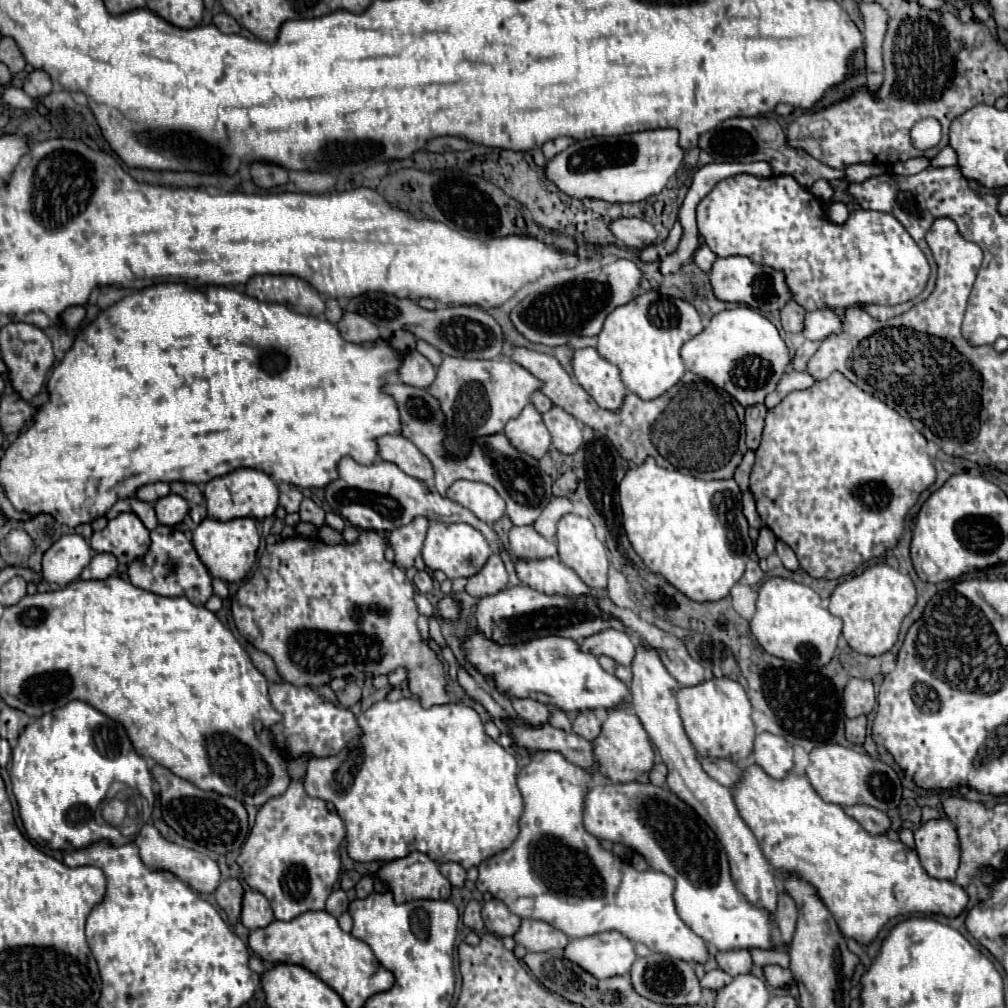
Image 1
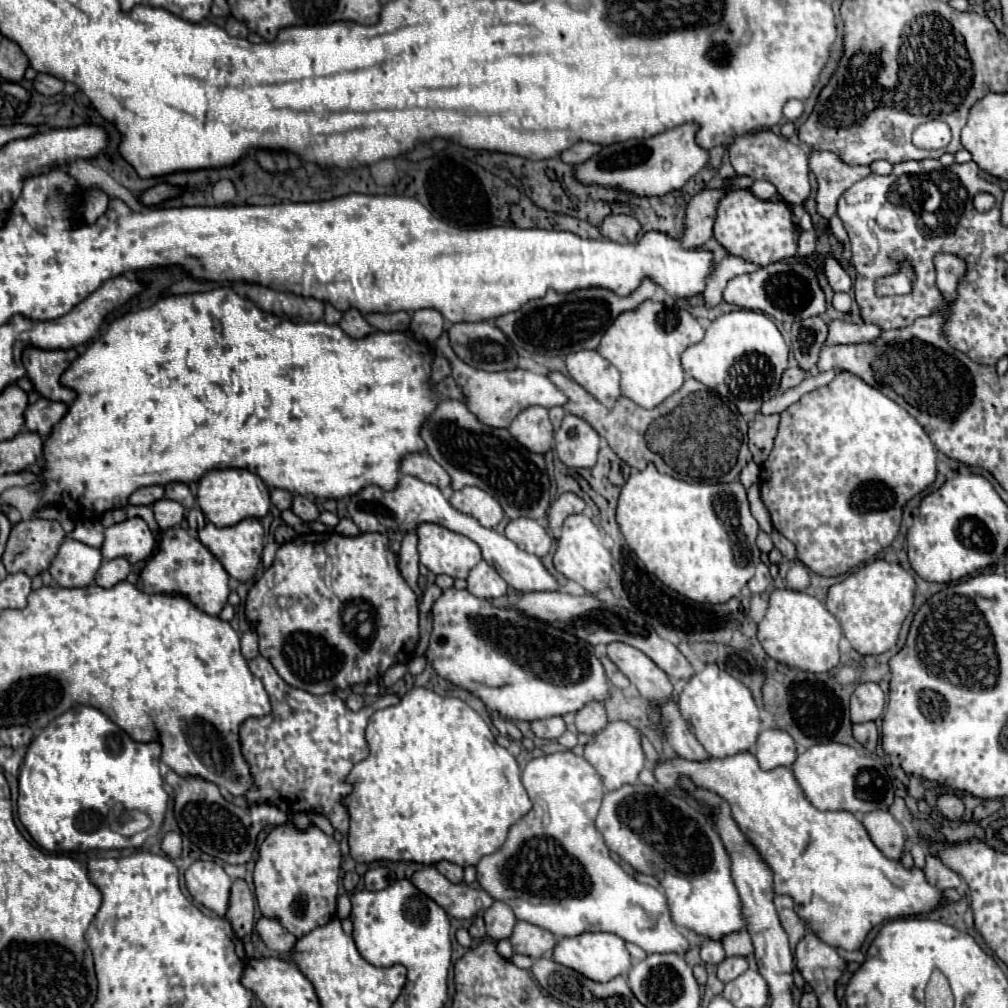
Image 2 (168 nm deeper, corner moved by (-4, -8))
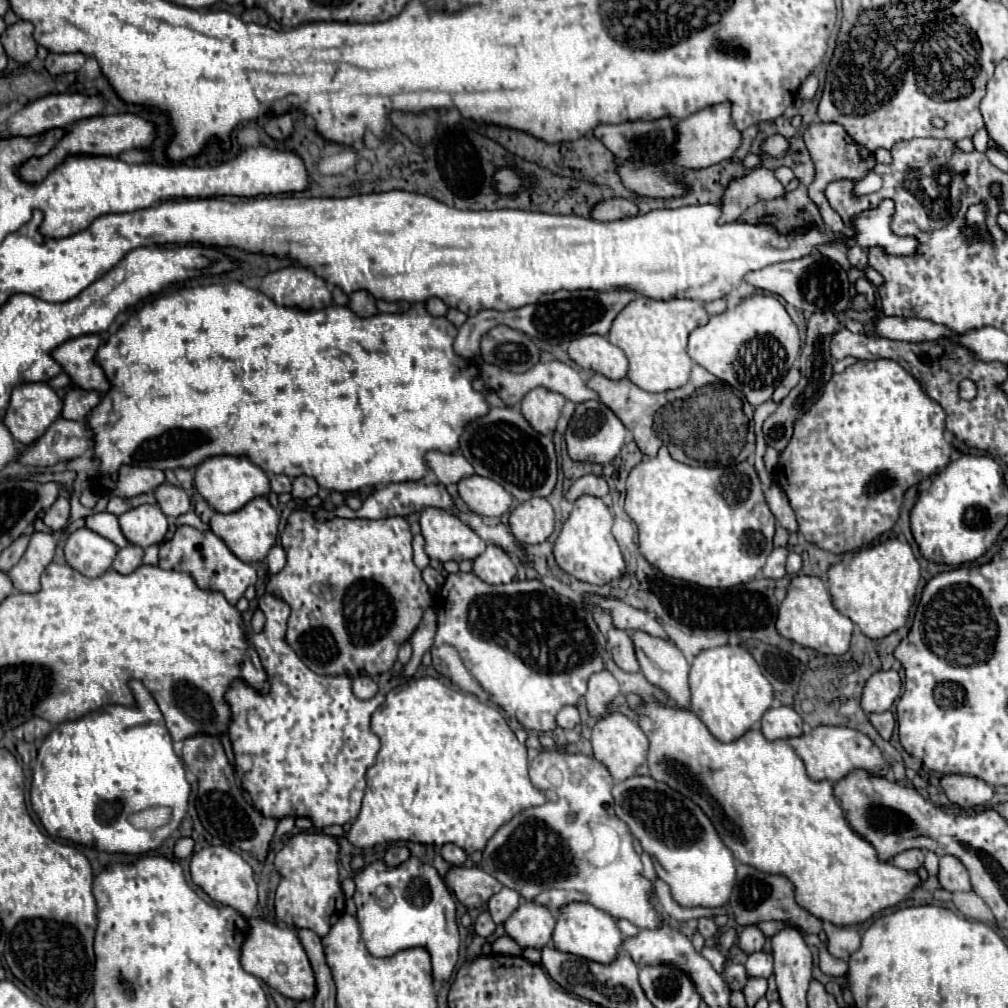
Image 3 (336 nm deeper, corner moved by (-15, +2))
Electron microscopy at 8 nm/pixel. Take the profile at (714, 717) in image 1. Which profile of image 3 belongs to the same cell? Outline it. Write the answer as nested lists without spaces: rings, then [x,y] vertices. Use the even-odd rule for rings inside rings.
[[[723,645],[701,651],[689,671],[691,711],[707,725],[711,735],[723,743],[743,737],[749,729],[759,725],[763,711],[773,703],[771,683],[761,673],[755,659],[739,645]]]

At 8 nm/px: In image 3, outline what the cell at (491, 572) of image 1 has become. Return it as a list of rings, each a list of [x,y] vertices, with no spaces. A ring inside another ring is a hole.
[[[487,545],[487,549],[473,561],[473,573],[491,585],[511,583],[517,569],[513,559],[495,545]]]

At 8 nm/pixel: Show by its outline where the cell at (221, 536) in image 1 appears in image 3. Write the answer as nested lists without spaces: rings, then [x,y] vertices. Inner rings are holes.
[[[255,497],[251,503],[247,503],[243,509],[235,511],[235,513],[229,513],[229,515],[215,513],[211,517],[209,525],[211,525],[211,531],[215,535],[219,535],[219,539],[223,539],[227,543],[227,547],[231,547],[231,551],[239,559],[243,559],[245,563],[257,563],[257,561],[265,559],[265,555],[277,541],[279,517],[265,497]]]

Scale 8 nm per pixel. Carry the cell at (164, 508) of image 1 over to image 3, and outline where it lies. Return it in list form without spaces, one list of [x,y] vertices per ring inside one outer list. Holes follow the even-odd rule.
[[[163,483],[155,489],[155,497],[157,497],[157,503],[159,503],[161,511],[167,517],[179,517],[179,515],[183,515],[191,509],[189,495],[181,487]]]

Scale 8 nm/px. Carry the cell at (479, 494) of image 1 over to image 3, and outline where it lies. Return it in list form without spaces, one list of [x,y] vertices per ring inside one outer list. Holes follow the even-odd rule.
[[[481,475],[461,479],[457,483],[457,491],[465,505],[483,517],[501,517],[509,511],[513,501],[513,497],[499,483]]]

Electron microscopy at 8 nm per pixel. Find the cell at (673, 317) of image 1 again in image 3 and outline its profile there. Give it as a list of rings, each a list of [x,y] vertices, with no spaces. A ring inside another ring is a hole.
[[[635,297],[613,321],[609,331],[609,341],[623,349],[629,359],[629,373],[637,387],[649,393],[663,393],[671,389],[679,389],[687,383],[693,361],[687,355],[687,337],[695,327],[701,327],[709,321],[709,313],[705,311],[701,301],[693,299],[669,299],[657,301],[649,297]]]

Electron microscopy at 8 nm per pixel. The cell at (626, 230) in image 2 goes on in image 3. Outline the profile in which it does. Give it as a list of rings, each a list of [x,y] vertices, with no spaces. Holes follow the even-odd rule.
[[[605,199],[595,205],[591,217],[597,221],[615,221],[639,215],[637,205],[631,199]]]

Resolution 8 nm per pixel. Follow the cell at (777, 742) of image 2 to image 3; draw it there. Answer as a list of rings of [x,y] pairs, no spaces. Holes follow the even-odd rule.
[[[771,707],[761,719],[761,731],[769,741],[803,735],[803,721],[793,707]]]

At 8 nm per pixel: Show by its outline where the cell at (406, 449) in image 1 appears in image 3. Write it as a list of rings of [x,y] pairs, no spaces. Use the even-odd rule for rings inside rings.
[[[429,451],[425,455],[425,463],[437,475],[439,483],[443,483],[443,485],[453,485],[453,483],[459,483],[463,477],[473,475],[471,463],[459,453]]]

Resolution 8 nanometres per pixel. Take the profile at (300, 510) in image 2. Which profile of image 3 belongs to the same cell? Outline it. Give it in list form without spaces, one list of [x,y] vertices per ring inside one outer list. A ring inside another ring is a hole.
[[[305,475],[293,479],[293,491],[291,491],[291,495],[295,499],[311,499],[311,497],[317,495],[317,491],[319,491],[319,485],[315,483],[315,479],[305,477]]]

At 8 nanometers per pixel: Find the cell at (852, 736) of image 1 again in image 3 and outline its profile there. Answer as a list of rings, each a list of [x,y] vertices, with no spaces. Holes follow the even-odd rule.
[[[883,711],[883,713],[871,713],[869,715],[869,721],[871,725],[877,729],[877,733],[889,741],[893,729],[895,729],[895,719],[893,719],[893,713],[891,711]]]

